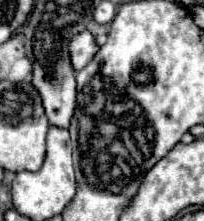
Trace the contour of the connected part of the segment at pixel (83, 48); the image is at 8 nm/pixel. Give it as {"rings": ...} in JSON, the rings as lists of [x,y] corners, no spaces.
{"rings":[[[84,30],[84,32],[78,32],[70,38],[68,52],[70,52],[72,68],[82,70],[94,58],[94,54],[98,52],[98,44],[96,44],[94,36],[88,30]]]}

